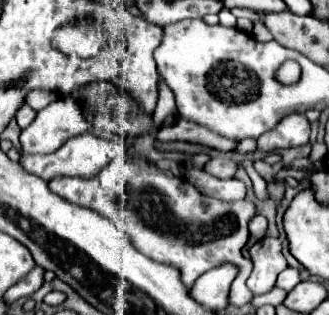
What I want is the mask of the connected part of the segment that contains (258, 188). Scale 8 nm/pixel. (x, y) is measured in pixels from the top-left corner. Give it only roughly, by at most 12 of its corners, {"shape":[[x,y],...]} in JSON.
{"shape":[[243,161],[259,201],[267,201],[267,183],[249,161]]}

